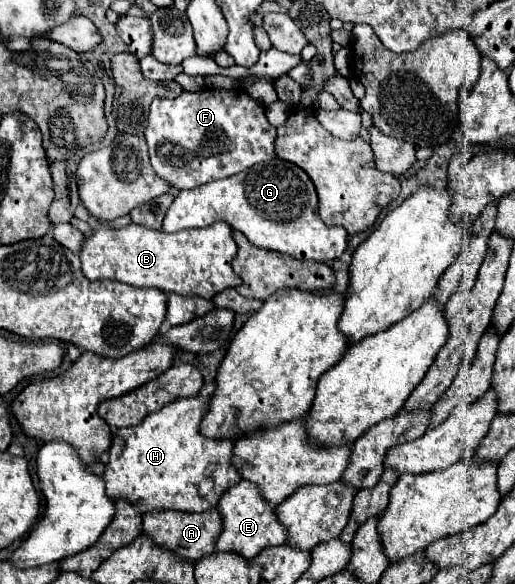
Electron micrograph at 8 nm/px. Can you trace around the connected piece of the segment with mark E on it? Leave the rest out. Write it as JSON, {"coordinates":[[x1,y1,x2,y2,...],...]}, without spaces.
{"coordinates":[[241,479,237,485,227,489,221,495,219,509,223,509,223,537,219,537,217,551,235,549,235,553,243,553,243,557,251,559,261,549,281,545,289,537,287,527,281,525,281,521,277,519,277,507,265,501,265,497,253,481]]}

